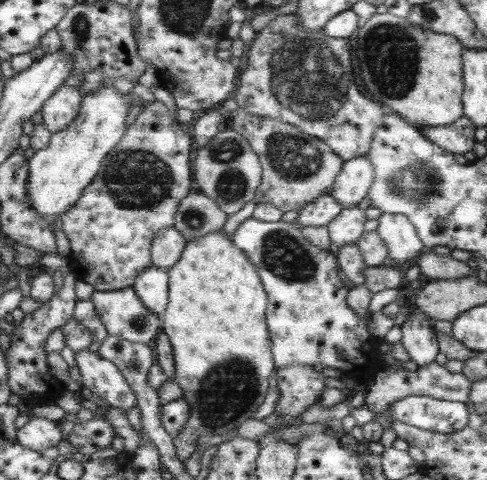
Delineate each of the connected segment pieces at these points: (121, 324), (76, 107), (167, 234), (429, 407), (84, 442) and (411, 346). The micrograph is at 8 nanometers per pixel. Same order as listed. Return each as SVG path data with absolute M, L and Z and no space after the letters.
M135 287L122 290L102 291L97 290L93 302L96 302L99 314L103 316L104 323L111 335L126 338L134 343L143 343L154 346L163 330L163 320L153 314L136 293Z
M64 85L43 108L43 120L53 133L66 130L80 116L84 96L79 87Z
M176 226L159 232L155 245L152 246L152 256L155 265L170 271L180 260L188 246L189 240Z
M412 395L388 406L393 419L439 434L451 434L466 428L469 414L463 402L438 400L431 396Z
M94 418L85 423L78 422L67 441L79 451L79 456L94 454L109 448L114 438L118 437L112 425L104 418Z
M419 309L409 312L409 317L401 326L402 345L410 361L418 367L432 365L439 354L439 347L433 334L432 320Z

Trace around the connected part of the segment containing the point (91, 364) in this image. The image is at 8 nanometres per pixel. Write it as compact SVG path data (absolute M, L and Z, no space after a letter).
M92 350L78 352L76 361L83 377L84 386L96 392L98 396L106 400L111 406L120 408L127 413L140 406L140 399L136 389L130 384L129 379L121 372L121 369L112 360L104 359L102 354Z

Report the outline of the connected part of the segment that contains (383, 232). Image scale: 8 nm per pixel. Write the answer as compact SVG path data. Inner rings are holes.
M382 213L377 220L376 232L384 240L393 266L405 270L412 262L415 263L420 252L427 250L415 226L404 214Z

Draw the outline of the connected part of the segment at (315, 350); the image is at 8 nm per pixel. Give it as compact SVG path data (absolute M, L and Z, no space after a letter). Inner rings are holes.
M250 217L238 226L231 239L256 266L266 291L268 307L265 318L276 368L292 364L312 367L321 364L324 367L337 369L358 381L362 380L364 385L368 385L375 372L386 366L379 356L380 341L370 335L366 320L357 317L346 304L346 296L350 288L338 275L339 265L334 253L314 246L294 222L288 223L282 219L276 222L262 222Z

